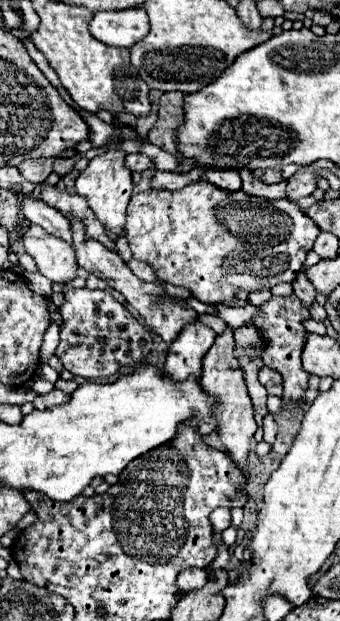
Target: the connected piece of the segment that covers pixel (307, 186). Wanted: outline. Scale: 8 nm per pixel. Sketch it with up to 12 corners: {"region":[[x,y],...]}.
{"region":[[300,168],[288,180],[288,200],[316,190],[316,172]]}

